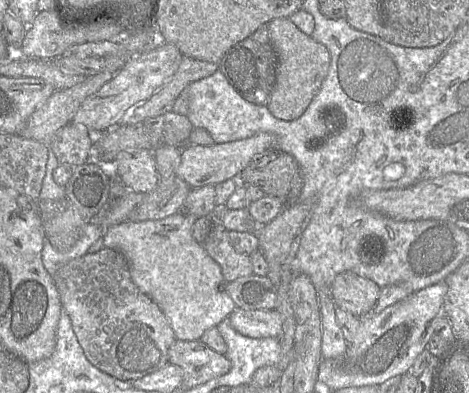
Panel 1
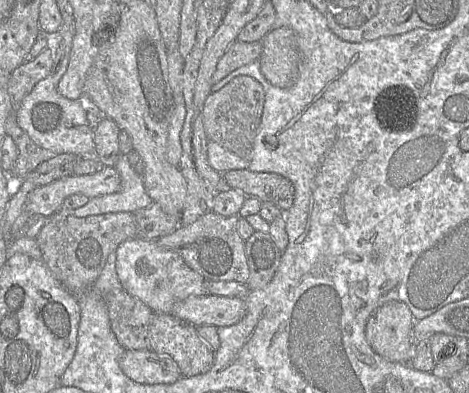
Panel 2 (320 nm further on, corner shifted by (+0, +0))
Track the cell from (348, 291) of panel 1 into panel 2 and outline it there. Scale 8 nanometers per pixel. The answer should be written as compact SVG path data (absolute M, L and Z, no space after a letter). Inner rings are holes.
M395 300L386 302L369 317L365 328L366 339L381 357L409 364L415 350L412 335L414 322L407 304Z

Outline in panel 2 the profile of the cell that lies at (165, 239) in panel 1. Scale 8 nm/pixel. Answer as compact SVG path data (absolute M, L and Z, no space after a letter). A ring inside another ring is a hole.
M132 238L116 249L116 271L122 288L146 304L153 313L172 314L173 306L189 296L207 295L205 279L191 269L175 252L160 247L153 239Z

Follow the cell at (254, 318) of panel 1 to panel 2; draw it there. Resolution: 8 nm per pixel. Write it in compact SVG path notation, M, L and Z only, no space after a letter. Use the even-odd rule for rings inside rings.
M217 295L189 296L176 303L172 315L195 327L228 327L239 322L246 312L245 299Z

